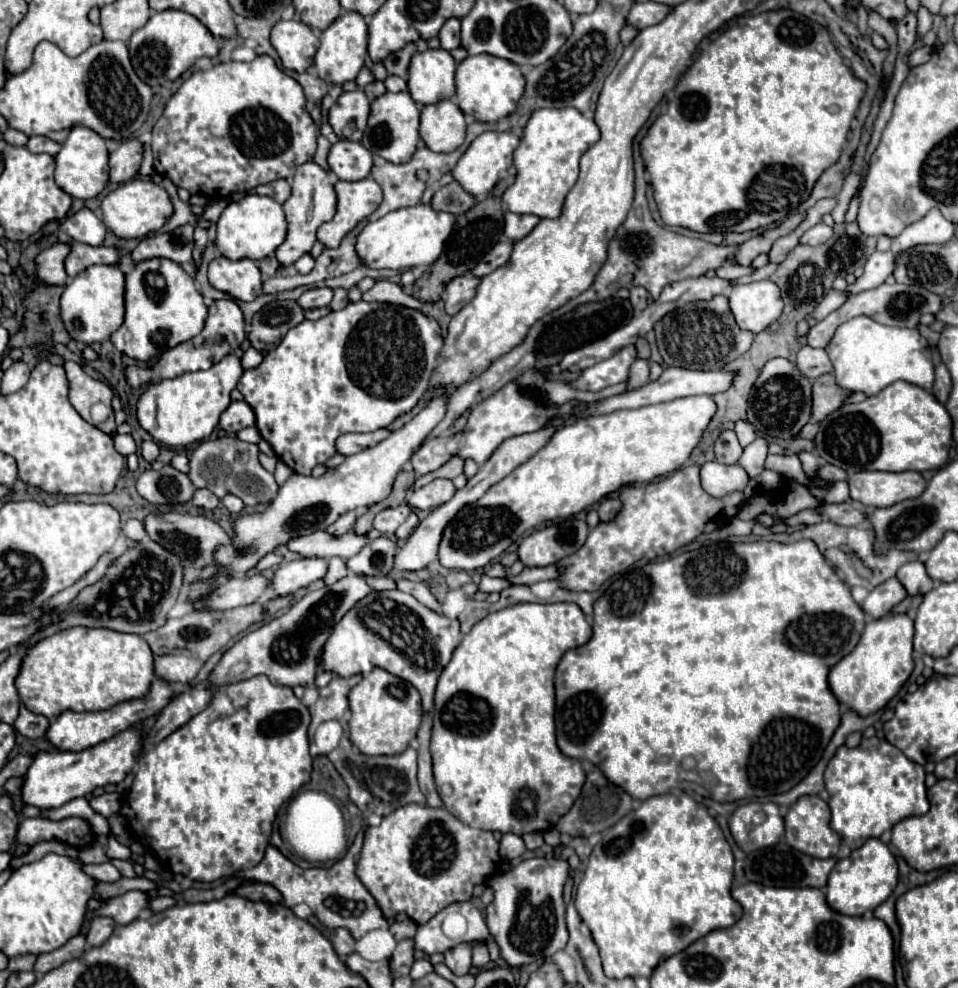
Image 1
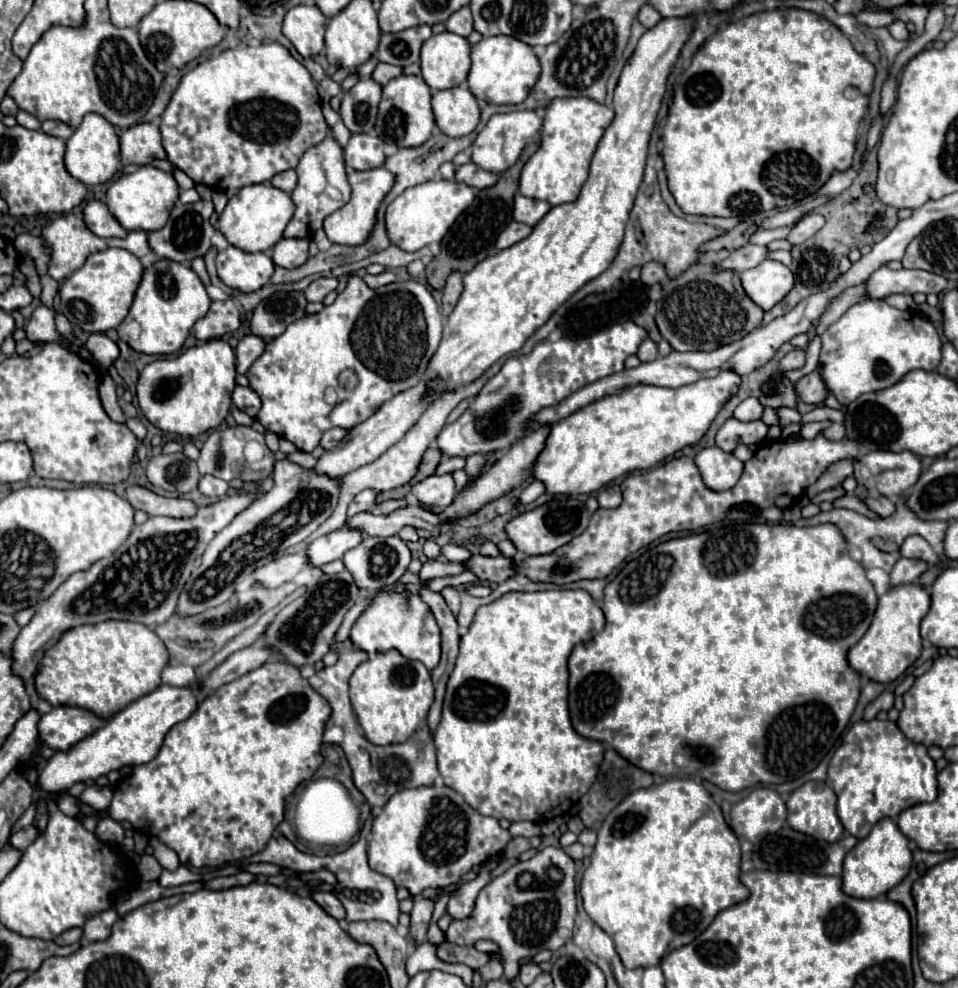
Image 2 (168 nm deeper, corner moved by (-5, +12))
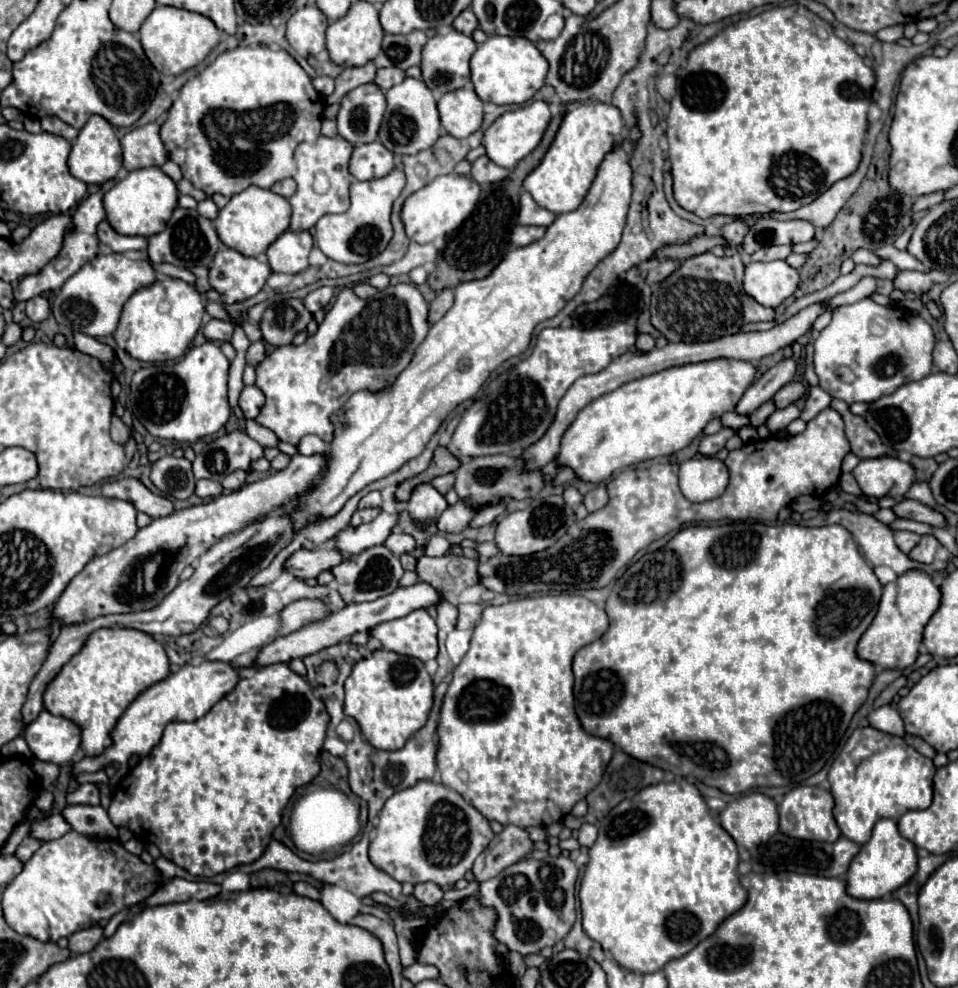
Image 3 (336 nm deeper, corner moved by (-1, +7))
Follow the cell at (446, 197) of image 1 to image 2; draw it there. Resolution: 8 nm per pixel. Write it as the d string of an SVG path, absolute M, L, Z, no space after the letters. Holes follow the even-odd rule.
M468 162L464 166L458 166L456 168L456 174L454 174L454 182L462 182L470 188L478 188L478 190L484 190L484 188L490 188L496 184L496 174L492 172L484 172L482 168L478 168L476 164Z

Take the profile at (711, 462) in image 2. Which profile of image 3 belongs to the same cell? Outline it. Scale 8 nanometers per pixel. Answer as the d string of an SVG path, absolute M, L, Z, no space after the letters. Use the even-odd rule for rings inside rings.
M690 459L680 465L678 483L686 499L702 503L708 499L716 499L724 493L728 485L728 469L718 459Z

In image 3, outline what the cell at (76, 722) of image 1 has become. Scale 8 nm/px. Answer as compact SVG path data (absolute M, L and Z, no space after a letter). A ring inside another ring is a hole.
M46 709L24 727L24 737L40 761L64 765L74 759L80 749L80 729L66 717L56 717Z

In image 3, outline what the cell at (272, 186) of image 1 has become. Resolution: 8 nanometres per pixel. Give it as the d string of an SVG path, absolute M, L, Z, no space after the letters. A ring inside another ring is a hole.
M282 179L282 181L278 181L276 185L272 185L272 191L288 199L288 197L292 197L294 191L296 191L296 181L294 181L294 179Z

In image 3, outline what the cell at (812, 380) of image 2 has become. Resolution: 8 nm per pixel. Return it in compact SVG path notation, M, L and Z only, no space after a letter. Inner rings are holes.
M788 383L788 385L784 385L784 387L774 395L774 405L776 405L778 409L784 409L784 407L788 407L790 403L798 401L804 393L806 393L806 385L804 385L804 383Z

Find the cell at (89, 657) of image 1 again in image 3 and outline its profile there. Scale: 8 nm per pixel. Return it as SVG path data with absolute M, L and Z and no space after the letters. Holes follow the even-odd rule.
M98 629L80 653L76 653L48 685L44 707L76 723L82 731L80 749L84 757L98 757L112 745L112 729L126 707L148 687L170 675L164 647L144 631L136 629Z

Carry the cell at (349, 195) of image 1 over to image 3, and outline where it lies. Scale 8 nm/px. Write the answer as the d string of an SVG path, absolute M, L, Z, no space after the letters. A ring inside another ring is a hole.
M394 169L390 175L382 179L372 181L352 181L350 197L352 205L342 215L324 215L316 223L316 235L314 241L322 249L322 253L338 263L344 265L360 265L372 257L376 257L380 251L384 251L394 235L392 229L392 205L398 199L406 185L406 177L400 169Z

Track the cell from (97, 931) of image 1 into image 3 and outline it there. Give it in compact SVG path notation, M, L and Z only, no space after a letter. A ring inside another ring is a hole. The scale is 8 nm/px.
M94 925L94 927L88 927L88 929L82 929L82 931L76 931L68 937L68 949L78 955L78 953L88 953L92 951L92 947L98 945L98 941L102 939L102 927Z

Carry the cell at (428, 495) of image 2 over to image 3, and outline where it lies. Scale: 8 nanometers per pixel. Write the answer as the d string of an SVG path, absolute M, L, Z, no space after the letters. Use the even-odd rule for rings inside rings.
M430 483L418 485L408 501L408 513L418 529L424 529L430 521L436 523L446 507L448 503L444 495L440 495Z

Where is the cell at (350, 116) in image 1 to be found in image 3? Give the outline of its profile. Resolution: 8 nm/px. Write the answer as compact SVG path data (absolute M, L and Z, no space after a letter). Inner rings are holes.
M364 83L340 101L338 111L338 135L352 145L372 143L378 137L382 115L386 111L386 99L376 83Z

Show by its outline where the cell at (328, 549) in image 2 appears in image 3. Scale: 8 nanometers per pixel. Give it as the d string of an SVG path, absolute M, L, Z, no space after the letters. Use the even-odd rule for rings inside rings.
M380 511L380 515L374 521L364 523L360 527L346 527L344 531L340 531L340 535L336 537L338 541L336 547L344 555L356 555L360 551L366 551L368 547L382 545L396 527L396 523L398 523L398 513Z

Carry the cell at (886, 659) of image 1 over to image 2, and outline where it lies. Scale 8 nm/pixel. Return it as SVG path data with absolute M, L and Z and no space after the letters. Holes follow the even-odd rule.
M906 584L890 588L880 600L874 612L872 624L868 632L862 636L858 644L854 644L848 652L848 664L860 674L870 678L872 682L890 684L906 668L920 656L922 642L920 642L920 620L930 610L930 596L920 584Z

